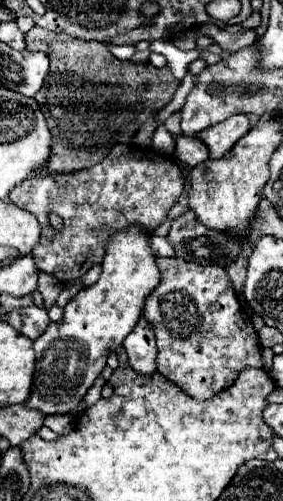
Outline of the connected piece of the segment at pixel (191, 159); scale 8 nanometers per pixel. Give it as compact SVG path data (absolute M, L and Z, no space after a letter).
M180 135L176 139L176 151L174 153L178 157L182 157L182 161L188 161L190 165L202 163L202 161L206 161L210 157L206 145L200 139L196 139L196 137L184 137L184 135Z

